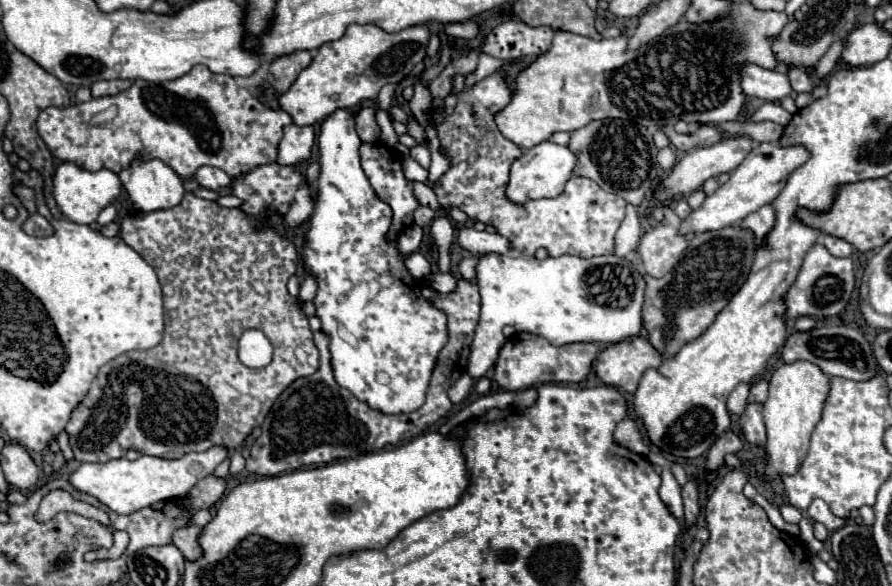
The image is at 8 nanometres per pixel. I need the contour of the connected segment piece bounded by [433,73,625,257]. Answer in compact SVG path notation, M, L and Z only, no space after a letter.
M501 73L485 77L469 91L461 89L463 77L457 75L453 87L453 93L457 93L457 107L451 115L445 115L441 125L435 125L441 149L447 151L451 161L449 171L437 181L437 187L433 187L439 203L445 209L455 205L473 221L493 225L521 255L533 257L539 247L545 247L551 257L565 253L577 257L611 255L615 249L615 233L625 217L625 199L603 191L587 177L571 177L557 197L527 201L525 205L511 203L505 197L505 185L509 167L521 155L521 149L507 141L493 121L493 115L511 101L511 91Z

